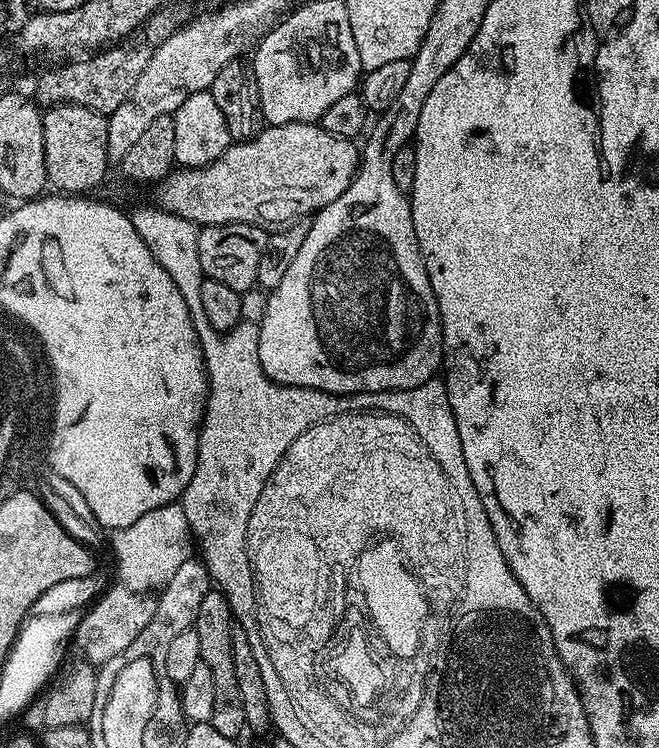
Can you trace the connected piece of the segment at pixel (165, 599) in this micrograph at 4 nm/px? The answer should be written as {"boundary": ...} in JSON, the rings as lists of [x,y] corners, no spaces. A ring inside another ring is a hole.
{"boundary":[[[189,558],[186,562],[182,562],[182,566],[178,566],[178,570],[174,570],[170,582],[166,582],[155,597],[154,618],[150,618],[146,630],[142,630],[142,634],[138,634],[138,638],[134,638],[134,642],[130,642],[130,646],[126,646],[126,650],[122,650],[122,654],[118,654],[104,664],[99,665],[96,674],[96,689],[94,690],[94,710],[86,725],[89,732],[95,730],[98,722],[100,722],[102,704],[104,704],[104,698],[108,698],[106,692],[108,692],[108,688],[112,684],[112,678],[120,672],[120,668],[128,660],[134,660],[134,658],[146,656],[146,654],[150,654],[154,660],[166,660],[170,641],[176,635],[182,634],[182,630],[195,625],[198,618],[198,605],[202,603],[202,598],[206,598],[206,594],[212,587],[212,575],[209,574],[208,567],[204,565],[203,559]]]}

